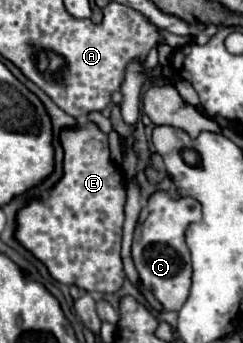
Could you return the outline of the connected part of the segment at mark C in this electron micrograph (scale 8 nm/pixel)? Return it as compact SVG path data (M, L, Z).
M155 192L141 210L133 234L133 262L147 290L163 304L165 310L179 310L191 288L191 258L185 244L185 228L201 218L201 204L193 198L173 198L167 192Z

